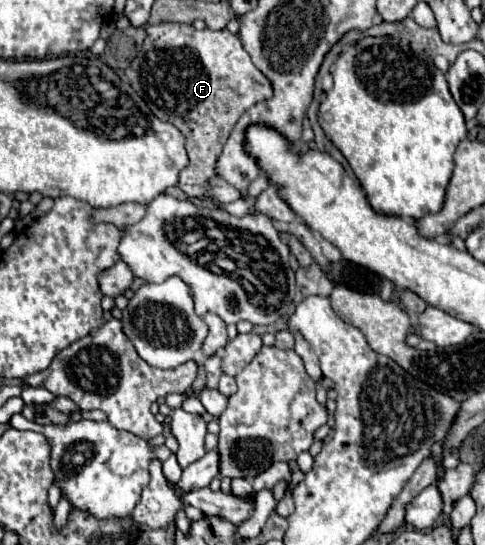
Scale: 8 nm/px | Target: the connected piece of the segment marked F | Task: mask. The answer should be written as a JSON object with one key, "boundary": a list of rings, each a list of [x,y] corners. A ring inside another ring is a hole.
{"boundary":[[[162,23],[162,25],[148,25],[146,33],[148,33],[148,37],[146,37],[138,57],[126,69],[126,77],[128,77],[130,85],[134,87],[134,91],[140,93],[140,97],[150,105],[150,111],[158,119],[176,125],[186,137],[190,165],[180,173],[178,187],[188,197],[210,199],[218,205],[218,199],[214,199],[206,189],[206,183],[212,177],[216,177],[216,159],[222,153],[222,147],[228,141],[240,115],[246,109],[250,109],[252,105],[256,105],[258,101],[270,99],[274,89],[272,89],[270,81],[266,79],[266,75],[258,67],[254,67],[254,63],[250,61],[250,55],[244,51],[238,35],[232,35],[228,29],[198,31],[192,25],[184,25],[184,23]]]}

